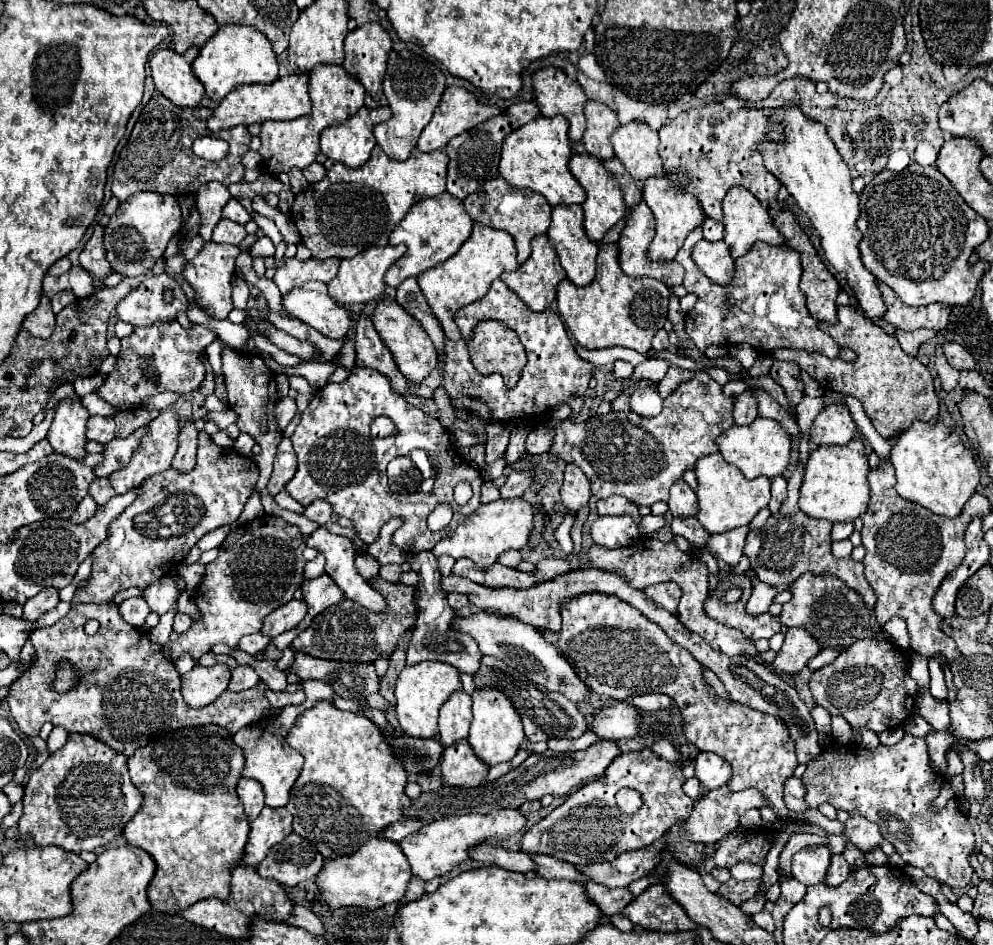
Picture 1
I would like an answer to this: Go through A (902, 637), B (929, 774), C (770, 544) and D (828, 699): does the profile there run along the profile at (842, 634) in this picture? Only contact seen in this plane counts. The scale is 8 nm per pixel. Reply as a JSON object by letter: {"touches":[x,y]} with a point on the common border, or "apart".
{"A":{"touches":[889,634]},"B":"apart","C":{"touches":[840,581]},"D":{"touches":[867,638]}}

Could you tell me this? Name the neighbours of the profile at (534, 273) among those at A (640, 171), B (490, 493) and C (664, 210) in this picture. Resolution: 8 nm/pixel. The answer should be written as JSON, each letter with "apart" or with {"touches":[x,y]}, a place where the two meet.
{"A":"apart","B":"apart","C":"apart"}

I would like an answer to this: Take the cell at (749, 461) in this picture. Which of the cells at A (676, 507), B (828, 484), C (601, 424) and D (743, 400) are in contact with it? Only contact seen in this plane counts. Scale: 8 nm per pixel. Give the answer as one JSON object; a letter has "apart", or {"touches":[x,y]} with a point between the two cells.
{"A":"apart","B":"apart","C":{"touches":[722,434]},"D":{"touches":[747,424]}}

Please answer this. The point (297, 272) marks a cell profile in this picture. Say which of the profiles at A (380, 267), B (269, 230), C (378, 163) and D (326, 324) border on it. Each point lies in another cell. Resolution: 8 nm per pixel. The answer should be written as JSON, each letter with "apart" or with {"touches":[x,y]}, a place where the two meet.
{"A":{"touches":[337,272]},"B":"apart","C":{"touches":[327,257]},"D":{"touches":[304,284]}}

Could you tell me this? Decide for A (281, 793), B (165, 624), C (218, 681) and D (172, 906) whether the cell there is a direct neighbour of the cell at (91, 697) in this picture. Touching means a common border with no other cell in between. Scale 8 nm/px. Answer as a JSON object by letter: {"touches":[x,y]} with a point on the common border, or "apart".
{"A":{"touches":[251,723]},"B":{"touches":[153,641]},"C":{"touches":[192,706]},"D":{"touches":[200,726]}}

